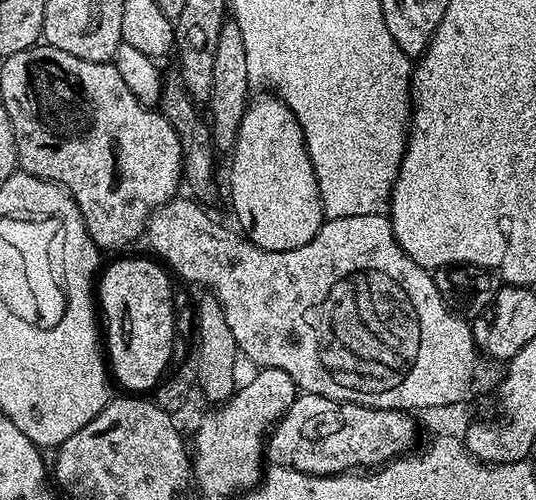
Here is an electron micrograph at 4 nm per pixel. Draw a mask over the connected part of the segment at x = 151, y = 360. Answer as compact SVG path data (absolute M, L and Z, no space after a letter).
M126 256L107 268L105 265L96 284L96 296L104 317L108 368L113 379L117 383L119 380L130 394L146 394L158 387L171 367L170 355L176 345L172 276L157 259L149 259Z

